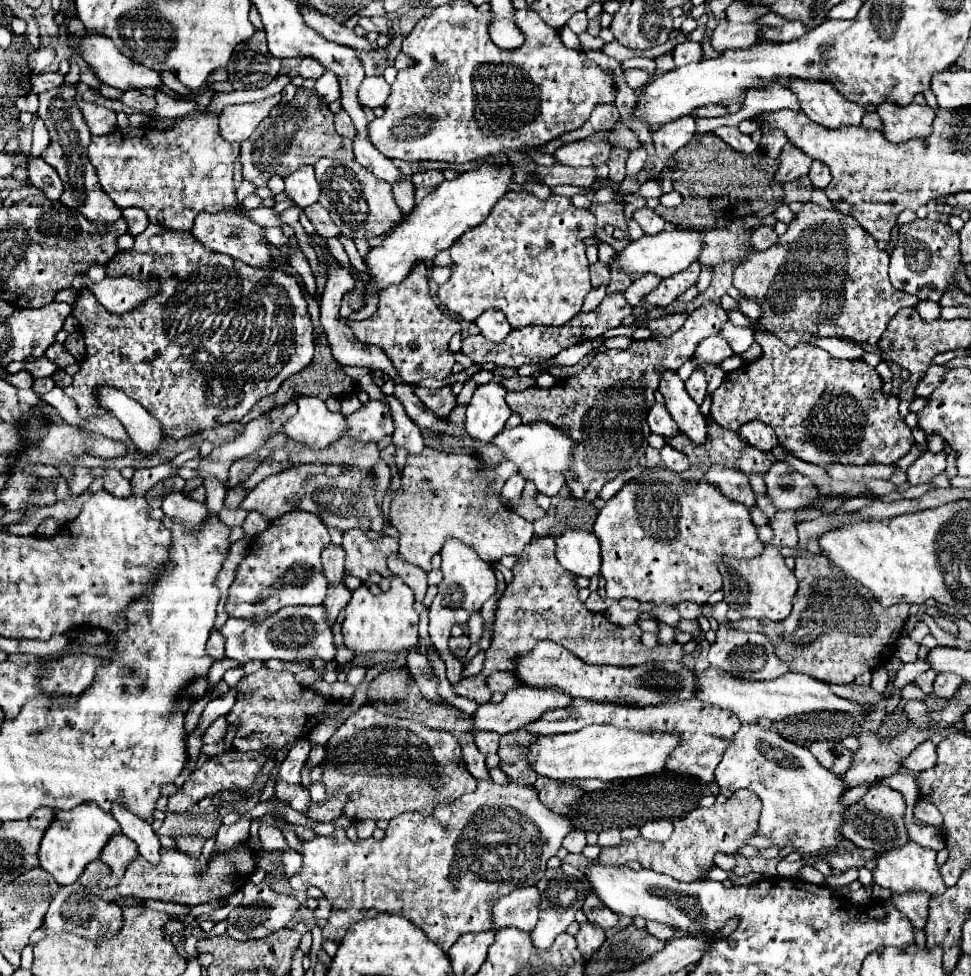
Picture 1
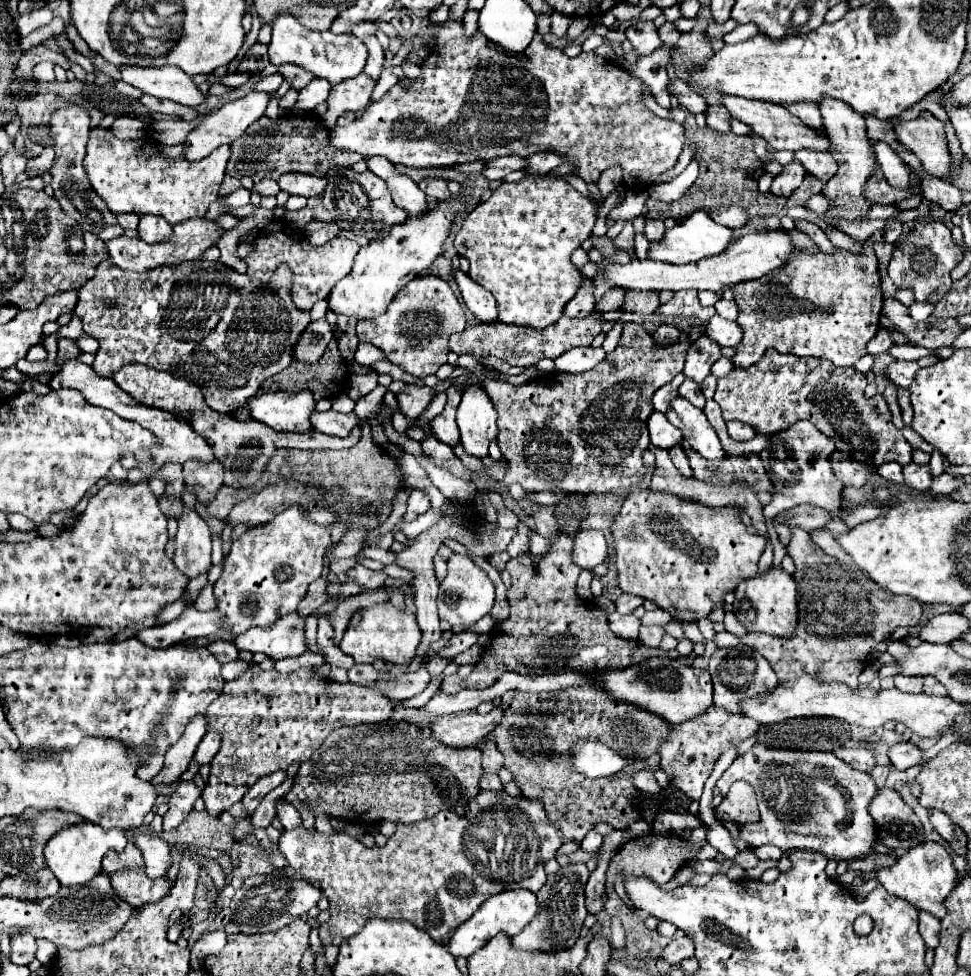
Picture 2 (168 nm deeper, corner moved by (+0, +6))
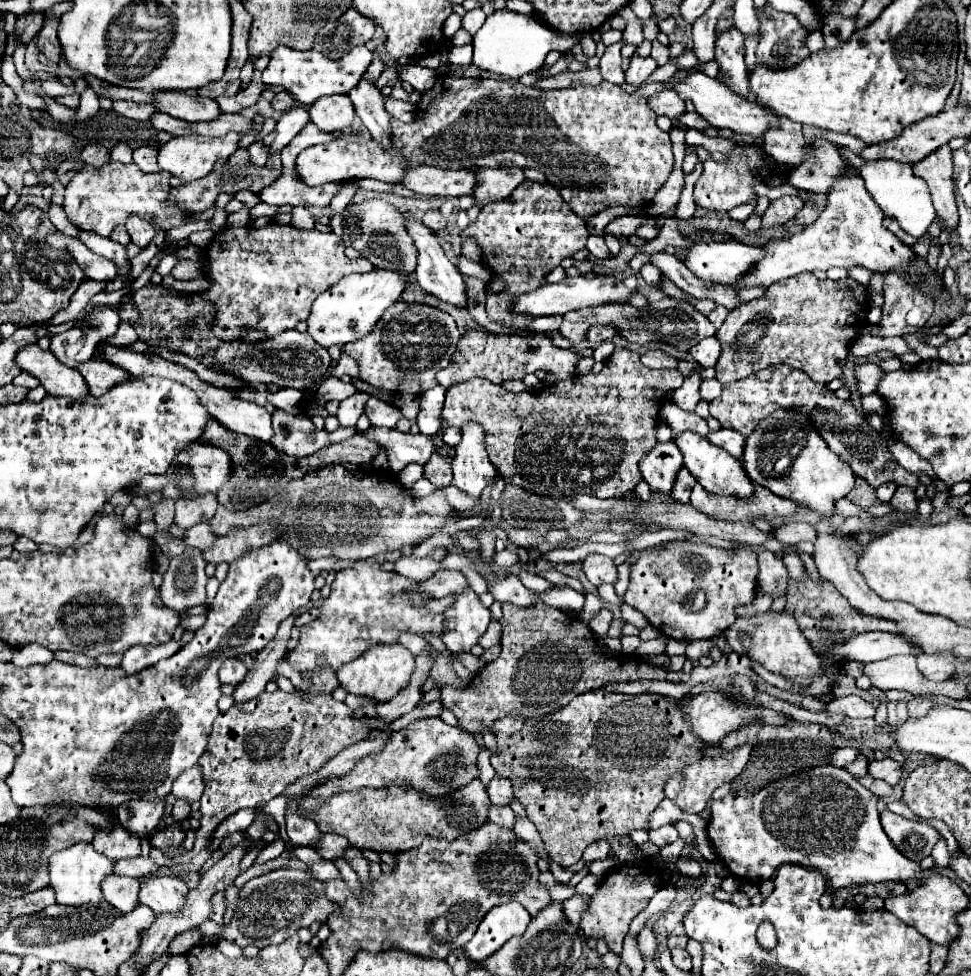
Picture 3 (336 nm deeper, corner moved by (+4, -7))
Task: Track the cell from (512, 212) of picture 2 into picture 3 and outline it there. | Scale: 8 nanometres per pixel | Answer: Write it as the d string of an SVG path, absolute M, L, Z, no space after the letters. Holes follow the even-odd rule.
M525 180L509 198L485 206L479 212L477 222L469 224L469 228L461 232L461 240L467 238L473 238L481 246L483 264L493 272L493 276L501 276L507 282L505 292L487 294L487 316L511 322L519 330L527 330L525 324L533 318L517 318L509 310L509 298L547 284L545 276L559 266L563 258L585 248L589 232L585 220L577 218L577 214L569 210L569 204L561 198L555 186L549 182L539 184Z

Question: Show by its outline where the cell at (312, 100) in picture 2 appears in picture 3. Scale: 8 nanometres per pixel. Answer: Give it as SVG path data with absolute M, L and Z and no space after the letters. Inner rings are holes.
M291 108L283 112L283 116L275 124L275 130L261 140L267 146L269 156L279 154L305 128L307 122L309 122L309 114L303 108Z

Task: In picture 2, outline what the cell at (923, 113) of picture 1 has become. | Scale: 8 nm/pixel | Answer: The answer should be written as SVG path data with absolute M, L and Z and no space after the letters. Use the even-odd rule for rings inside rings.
M923 111L917 119L899 121L895 127L895 135L919 157L927 173L931 173L933 177L943 177L949 173L945 127L933 113Z

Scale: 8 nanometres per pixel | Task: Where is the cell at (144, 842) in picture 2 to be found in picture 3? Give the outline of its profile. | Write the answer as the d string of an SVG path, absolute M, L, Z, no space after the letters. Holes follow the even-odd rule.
M157 876L157 878L149 878L141 884L139 902L149 906L155 914L179 912L185 906L187 892L189 892L187 884L181 882L179 878Z

